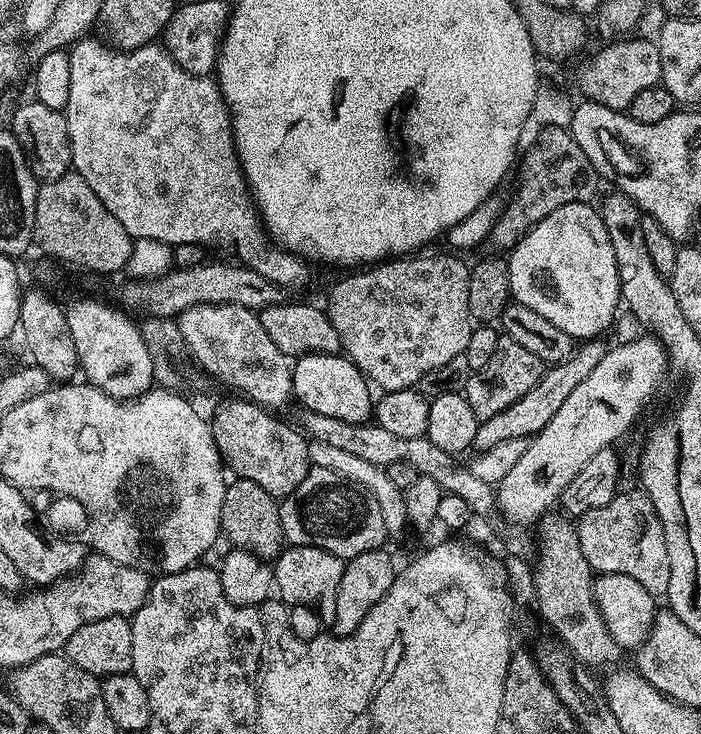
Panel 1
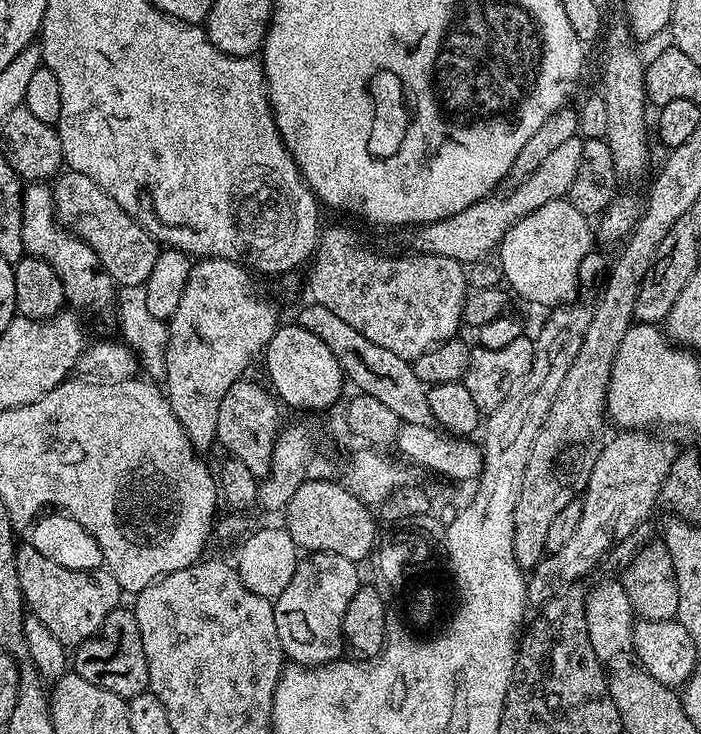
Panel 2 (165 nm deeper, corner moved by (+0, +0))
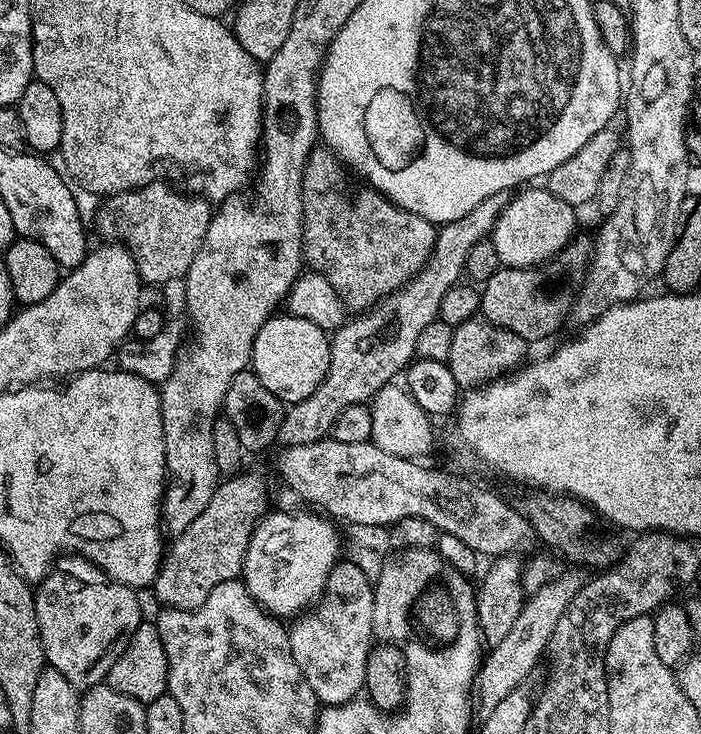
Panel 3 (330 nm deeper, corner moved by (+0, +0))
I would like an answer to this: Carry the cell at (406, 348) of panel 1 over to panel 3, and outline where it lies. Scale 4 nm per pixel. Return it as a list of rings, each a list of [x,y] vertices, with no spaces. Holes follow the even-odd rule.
[[[327,146],[314,147],[308,156],[302,174],[302,210],[303,259],[311,271],[330,282],[330,286],[348,310],[367,310],[390,293],[398,291],[406,281],[413,280],[424,269],[424,264],[434,250],[437,225],[398,206],[389,196],[383,196],[371,184],[353,178],[344,161]]]

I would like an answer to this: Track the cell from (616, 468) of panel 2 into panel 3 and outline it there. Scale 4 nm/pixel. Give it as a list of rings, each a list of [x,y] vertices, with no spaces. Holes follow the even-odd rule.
[[[576,570],[561,571],[542,590],[531,593],[527,597],[522,610],[518,614],[518,619],[510,629],[510,634],[502,642],[496,644],[492,653],[485,655],[477,677],[478,704],[484,707],[484,710],[490,710],[506,698],[514,689],[521,687],[525,683],[524,679],[536,668],[536,663],[547,653],[548,643],[554,634],[554,626],[558,626],[558,618],[570,606],[570,602],[578,595],[581,588],[584,587],[585,577],[580,577]]]

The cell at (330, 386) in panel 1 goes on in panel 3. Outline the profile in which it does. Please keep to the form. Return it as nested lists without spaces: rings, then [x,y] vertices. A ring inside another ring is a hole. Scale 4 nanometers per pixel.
[[[273,314],[258,330],[252,347],[250,371],[274,394],[281,405],[291,406],[310,398],[326,378],[330,366],[330,336],[314,322],[291,314]]]

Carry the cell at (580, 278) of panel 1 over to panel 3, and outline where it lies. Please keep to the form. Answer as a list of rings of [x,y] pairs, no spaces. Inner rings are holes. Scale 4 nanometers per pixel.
[[[536,186],[517,191],[492,227],[490,239],[505,268],[535,268],[559,256],[561,250],[572,243],[577,235],[577,209],[562,202],[562,198],[548,191],[547,187],[532,187]]]

